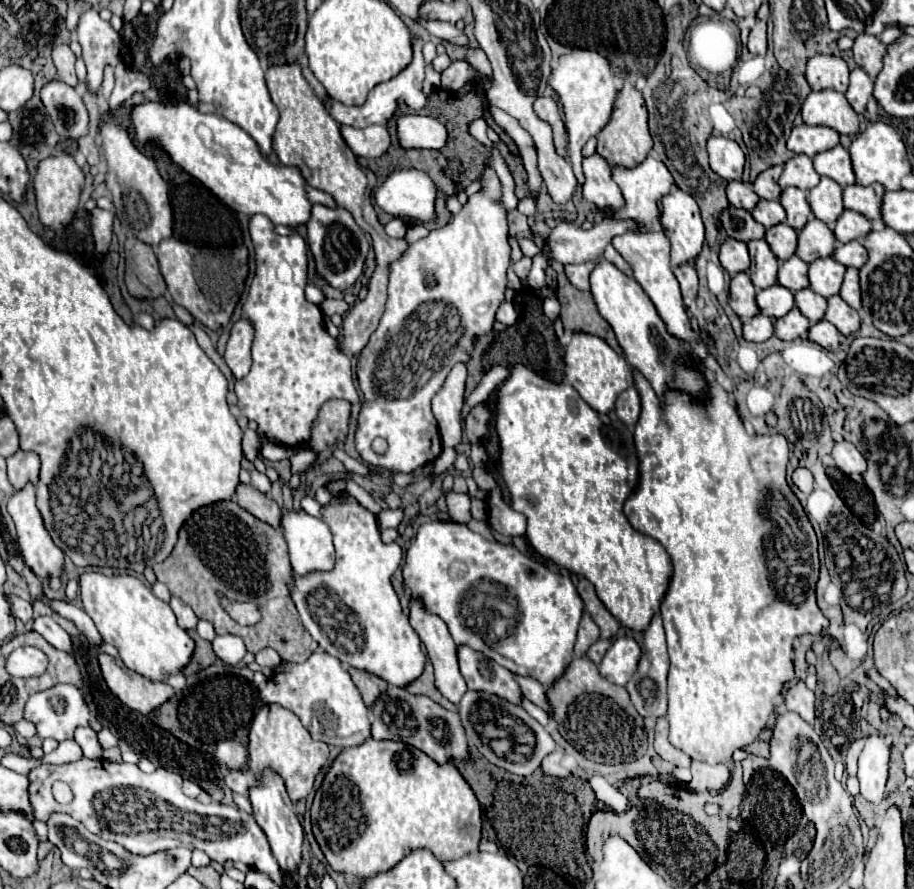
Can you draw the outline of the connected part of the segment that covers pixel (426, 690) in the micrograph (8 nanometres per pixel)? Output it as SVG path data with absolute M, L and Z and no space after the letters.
M427 663L427 665L425 665L423 675L421 675L415 683L411 683L407 691L409 691L409 693L413 693L413 695L425 695L425 697L429 697L429 699L437 701L439 705L443 705L443 707L445 707L445 709L449 709L449 711L457 711L457 709L459 709L455 703L447 701L447 699L439 693L439 689L435 687L435 677L433 677L433 665L431 665L431 663Z

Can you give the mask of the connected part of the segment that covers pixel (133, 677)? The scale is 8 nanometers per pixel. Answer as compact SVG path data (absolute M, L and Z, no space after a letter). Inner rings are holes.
M99 655L99 667L109 691L137 713L149 715L175 695L171 685L151 683L145 677L139 677L139 673L125 669L109 655Z

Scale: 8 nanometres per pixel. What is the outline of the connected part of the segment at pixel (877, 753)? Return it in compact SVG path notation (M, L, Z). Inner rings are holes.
M875 733L865 741L865 747L859 755L859 781L861 795L869 803L881 803L885 793L885 783L889 775L889 753L891 747L885 743L885 737Z

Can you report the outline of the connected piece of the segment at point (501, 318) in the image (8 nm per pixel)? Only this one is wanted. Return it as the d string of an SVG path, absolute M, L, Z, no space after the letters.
M507 301L501 303L501 307L497 311L497 321L503 323L503 325L513 325L517 321L517 313L515 313L511 303L507 303Z

